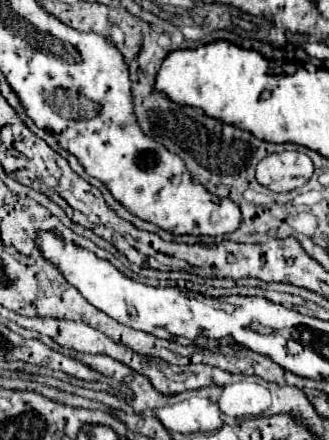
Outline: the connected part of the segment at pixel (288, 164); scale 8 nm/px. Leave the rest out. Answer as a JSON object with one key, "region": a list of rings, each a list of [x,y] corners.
{"region":[[[301,151],[271,153],[259,161],[255,179],[269,191],[293,191],[313,175],[313,161]]]}

